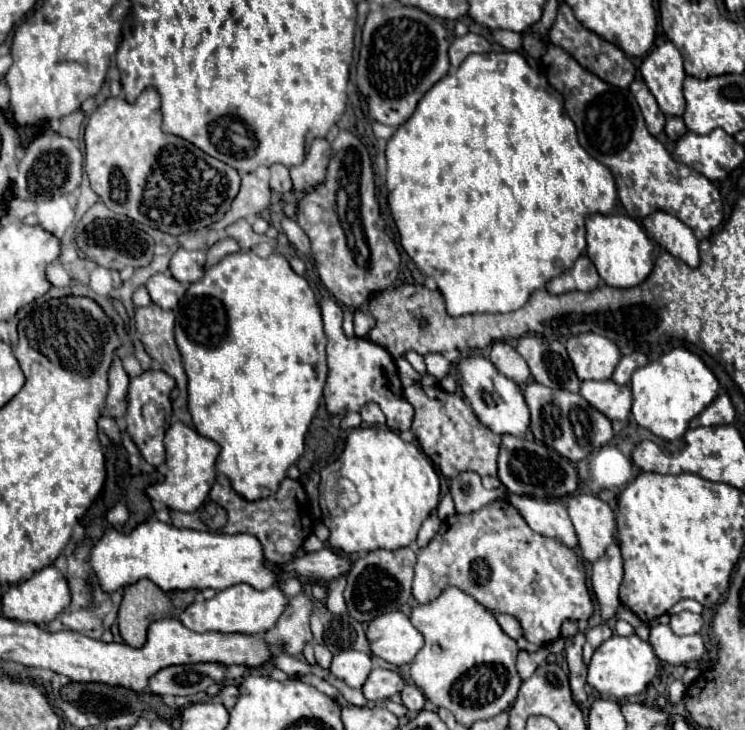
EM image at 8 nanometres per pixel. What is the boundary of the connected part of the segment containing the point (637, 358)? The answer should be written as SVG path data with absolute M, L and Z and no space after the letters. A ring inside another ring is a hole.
M643 353L625 355L625 357L621 357L619 365L615 367L615 373L613 373L611 381L615 381L617 385L627 385L629 379L631 379L631 375L633 375L633 371L637 367L643 367L643 365L647 365L647 357Z

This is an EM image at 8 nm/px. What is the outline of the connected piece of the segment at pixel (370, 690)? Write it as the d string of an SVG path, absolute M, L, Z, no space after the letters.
M373 667L367 681L363 683L361 691L369 701L385 701L391 695L399 693L403 689L403 685L405 685L405 681L399 677L399 673Z

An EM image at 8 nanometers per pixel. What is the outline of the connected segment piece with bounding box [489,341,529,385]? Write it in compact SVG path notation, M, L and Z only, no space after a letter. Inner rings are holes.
M495 341L489 353L491 361L497 365L497 369L507 375L509 379L513 379L515 383L527 383L529 379L529 367L523 361L523 357L519 357L519 353L505 341Z

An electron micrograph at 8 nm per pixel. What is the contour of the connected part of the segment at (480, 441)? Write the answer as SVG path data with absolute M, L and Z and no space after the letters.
M413 383L411 387L403 389L403 397L415 407L411 431L421 443L425 455L439 467L445 477L455 479L463 471L476 471L480 476L497 477L501 437L489 427L481 425L481 421L475 417L473 409L463 401L463 397L447 393L441 387L425 387L421 383Z

